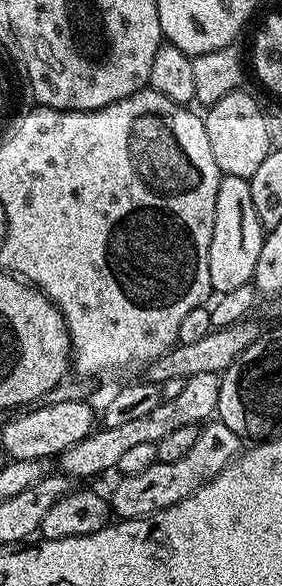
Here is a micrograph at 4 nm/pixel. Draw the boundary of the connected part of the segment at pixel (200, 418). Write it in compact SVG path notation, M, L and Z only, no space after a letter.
M198 372L198 376L186 378L183 391L174 400L161 401L160 406L154 408L154 412L142 416L139 420L129 420L118 428L97 429L88 434L86 440L78 440L78 444L63 450L58 456L59 469L73 480L96 478L107 470L115 471L119 458L137 444L156 444L162 440L162 436L170 436L170 432L175 432L178 428L207 423L218 408L220 380L221 375L210 372Z

